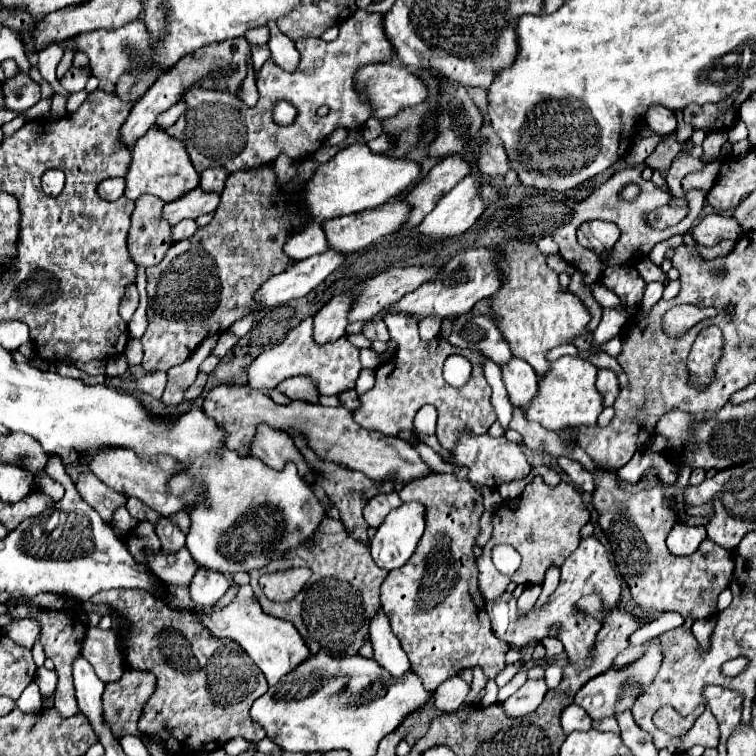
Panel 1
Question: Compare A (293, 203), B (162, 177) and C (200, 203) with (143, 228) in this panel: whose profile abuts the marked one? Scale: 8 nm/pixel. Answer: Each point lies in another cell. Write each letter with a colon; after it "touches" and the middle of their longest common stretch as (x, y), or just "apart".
A: touches (162, 258)
B: touches (151, 194)
C: touches (163, 215)

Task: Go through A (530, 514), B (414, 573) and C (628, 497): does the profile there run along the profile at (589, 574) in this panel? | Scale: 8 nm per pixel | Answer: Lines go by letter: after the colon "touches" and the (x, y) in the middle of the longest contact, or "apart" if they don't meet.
A: touches (570, 554)
B: touches (491, 627)
C: touches (619, 573)

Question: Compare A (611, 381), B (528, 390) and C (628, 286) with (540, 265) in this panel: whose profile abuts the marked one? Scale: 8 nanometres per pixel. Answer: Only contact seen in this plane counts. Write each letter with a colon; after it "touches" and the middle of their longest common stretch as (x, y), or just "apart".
A: apart
B: touches (528, 363)
C: apart

